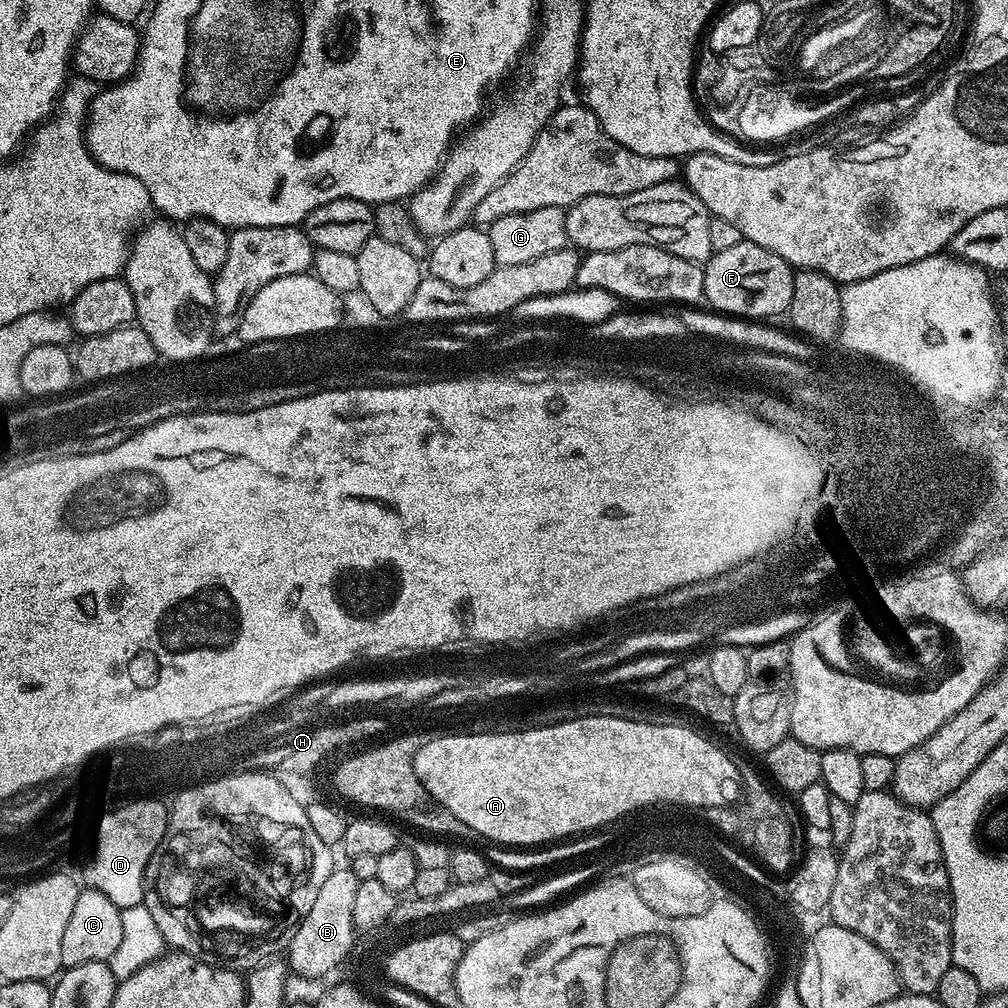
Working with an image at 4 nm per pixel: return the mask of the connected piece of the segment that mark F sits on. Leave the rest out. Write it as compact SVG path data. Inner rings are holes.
M745 239L730 250L713 252L703 269L704 300L709 309L745 318L783 317L789 311L794 296L794 269L766 246Z

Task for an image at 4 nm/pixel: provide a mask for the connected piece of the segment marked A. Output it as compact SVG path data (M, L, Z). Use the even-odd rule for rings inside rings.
M592 716L565 718L563 728L547 728L544 732L524 732L524 736L471 736L470 738L449 738L436 740L436 744L428 744L424 752L418 753L416 768L418 775L424 776L424 784L440 796L440 805L460 818L466 826L472 828L477 837L485 836L488 842L505 846L544 846L549 842L560 842L577 834L588 834L593 830L603 829L603 824L632 812L635 808L644 808L647 804L685 804L688 808L724 808L732 806L741 799L742 786L732 770L732 764L711 744L703 740L696 732L683 728L680 722L670 725L649 724L642 719L637 724L620 724L620 720L596 720Z

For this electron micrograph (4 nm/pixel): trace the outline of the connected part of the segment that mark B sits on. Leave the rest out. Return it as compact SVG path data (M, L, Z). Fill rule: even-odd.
M348 866L333 867L330 878L322 882L322 890L318 890L314 906L310 906L310 910L300 920L300 925L294 929L287 941L289 944L286 960L295 975L324 978L331 974L339 963L348 959L354 948L352 939L357 939L358 936L354 926L354 897L359 885L359 878Z

